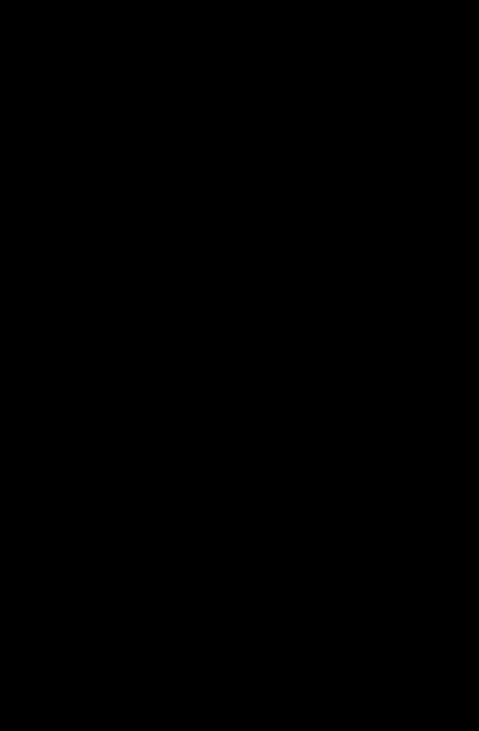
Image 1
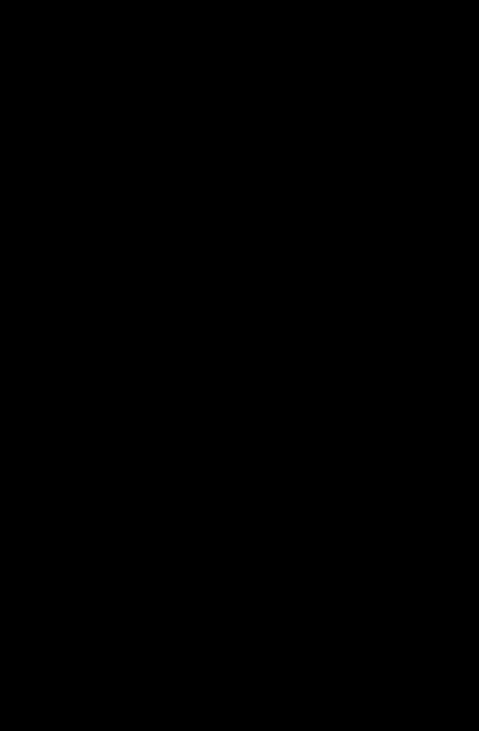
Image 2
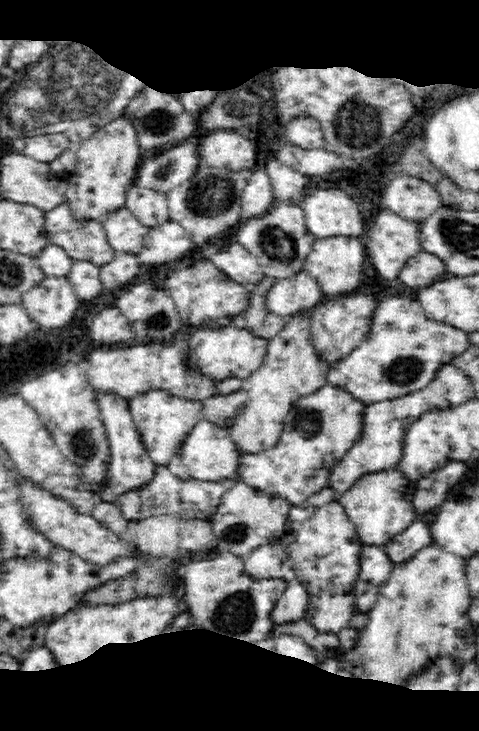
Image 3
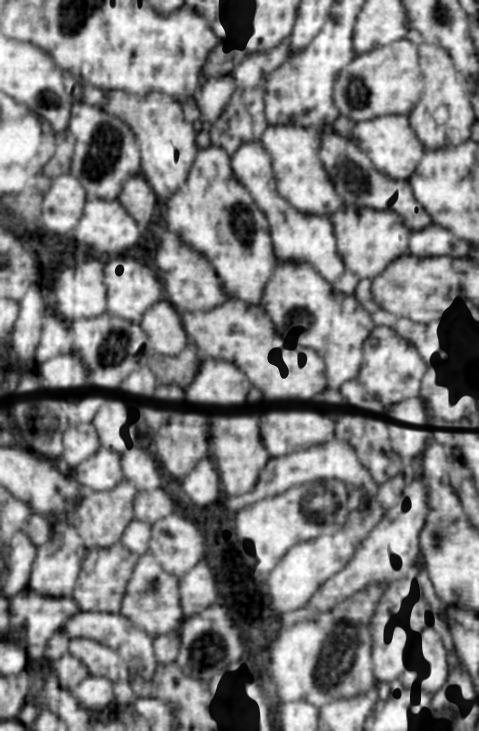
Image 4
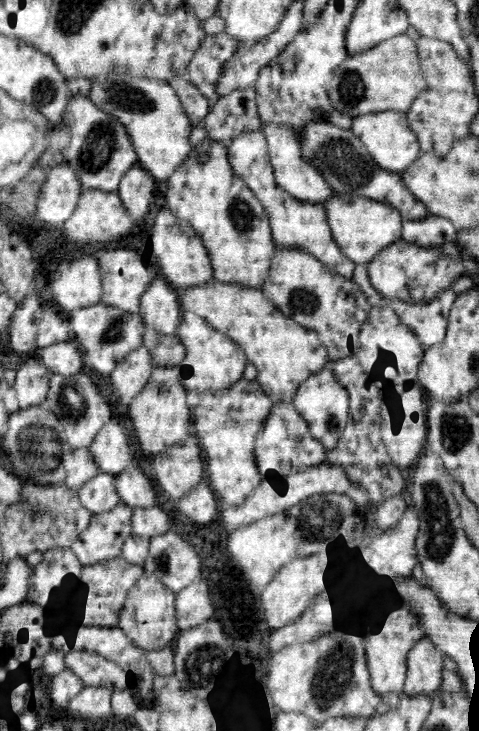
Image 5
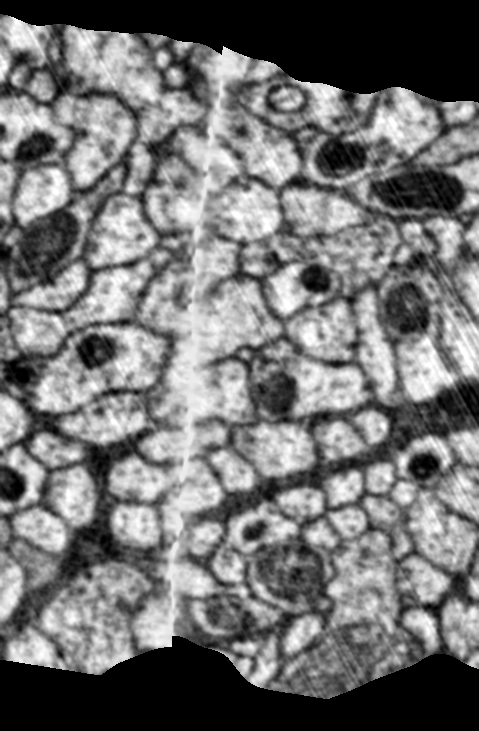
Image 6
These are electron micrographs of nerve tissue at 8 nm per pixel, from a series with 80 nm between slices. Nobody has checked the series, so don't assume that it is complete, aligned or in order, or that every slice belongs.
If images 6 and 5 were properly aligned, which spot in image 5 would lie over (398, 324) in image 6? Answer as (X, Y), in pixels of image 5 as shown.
(299, 516)

